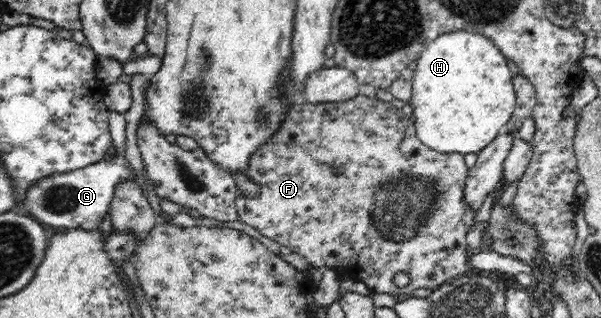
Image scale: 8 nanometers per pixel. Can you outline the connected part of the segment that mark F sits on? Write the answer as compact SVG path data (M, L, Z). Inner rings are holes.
M361 93L353 99L344 102L329 102L312 104L305 102L293 106L284 123L280 126L281 132L275 134L264 145L249 156L246 174L261 187L258 197L247 198L238 193L236 208L242 222L258 229L267 238L290 248L295 254L303 256L310 262L310 266L331 267L339 274L348 274L351 279L363 282L373 292L386 292L387 294L412 296L413 290L417 288L429 288L435 290L437 287L449 283L451 280L465 274L474 266L470 264L467 245L467 233L477 222L479 211L471 209L464 200L463 183L468 177L469 168L465 165L463 156L460 154L443 154L432 150L422 144L416 136L413 116L405 115L389 102L383 102L376 97L369 98ZM403 272L408 275L410 282L402 288L394 285L396 274Z

